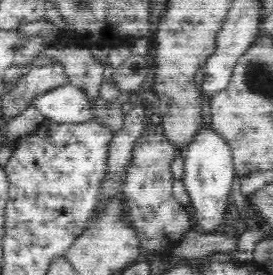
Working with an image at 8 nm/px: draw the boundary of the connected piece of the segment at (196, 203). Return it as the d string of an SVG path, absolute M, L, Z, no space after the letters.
M202 128L192 143L188 145L183 163L182 181L191 200L190 207L194 207L196 219L204 227L202 231L212 231L214 227L220 225L226 213L228 195L232 189L233 178L237 175L233 168L232 150L214 129Z

